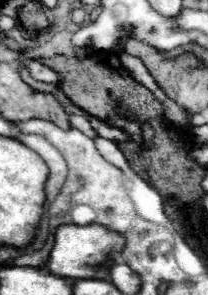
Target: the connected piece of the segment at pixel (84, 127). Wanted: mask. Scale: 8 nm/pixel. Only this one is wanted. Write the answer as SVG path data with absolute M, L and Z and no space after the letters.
M69 114L69 120L71 120L71 126L75 126L75 128L79 128L81 132L85 132L87 136L95 136L95 130L91 128L91 124L89 124L89 120L87 118L83 118L83 116L79 116L79 114Z

